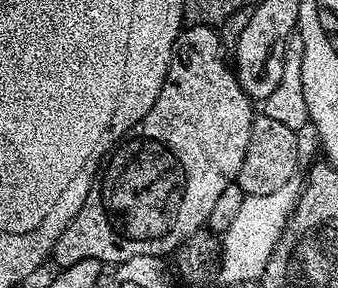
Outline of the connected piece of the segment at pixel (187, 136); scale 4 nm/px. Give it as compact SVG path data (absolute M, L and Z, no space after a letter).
M188 24L180 32L179 37L175 41L175 51L171 54L171 65L167 68L167 78L161 87L161 95L157 95L157 103L153 103L153 107L149 112L111 150L105 164L102 166L101 172L91 185L91 190L81 207L81 211L77 211L77 215L71 220L69 227L65 227L65 231L61 231L61 235L57 239L53 250L53 261L56 261L59 267L72 265L81 259L97 259L104 263L110 263L110 261L113 261L112 263L120 263L139 255L166 258L168 256L167 253L174 254L185 239L189 239L206 226L209 219L209 211L213 211L221 191L225 191L225 187L232 184L239 176L241 163L245 159L245 151L249 147L251 122L257 116L256 110L251 110L253 102L248 97L246 91L239 86L239 78L235 76L232 66L228 62L227 65L223 62L223 52L225 52L225 46L220 34L212 26Z

